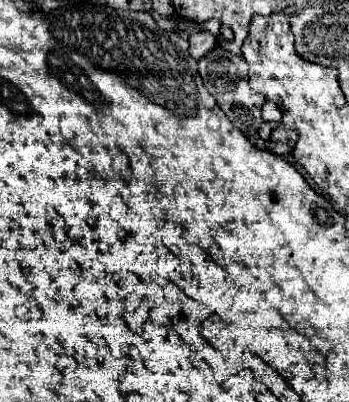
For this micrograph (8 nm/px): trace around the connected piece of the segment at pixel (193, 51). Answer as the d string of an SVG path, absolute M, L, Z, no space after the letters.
M197 32L197 34L191 34L189 36L189 54L195 58L195 60L201 60L201 56L205 56L209 50L215 48L217 44L217 38L209 32Z

